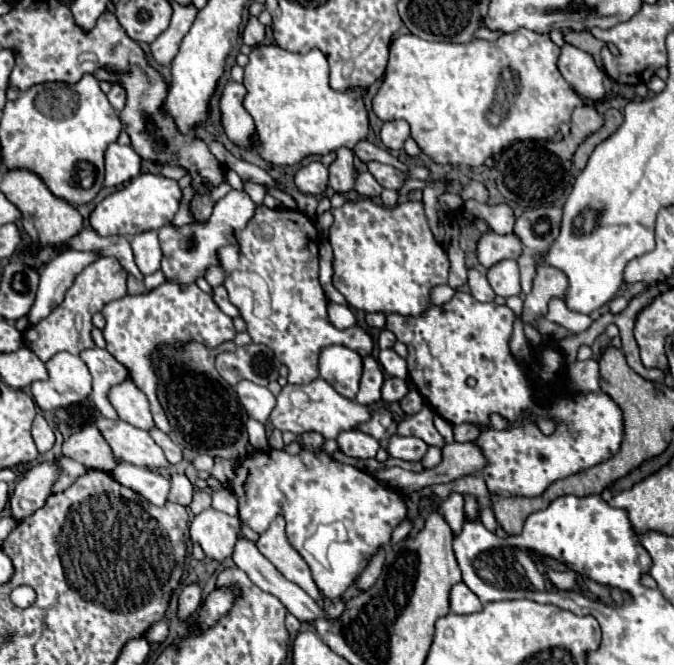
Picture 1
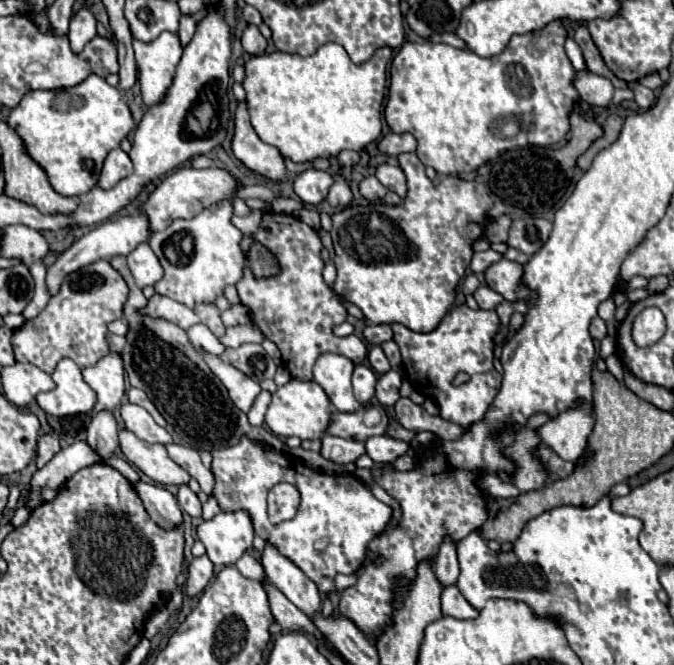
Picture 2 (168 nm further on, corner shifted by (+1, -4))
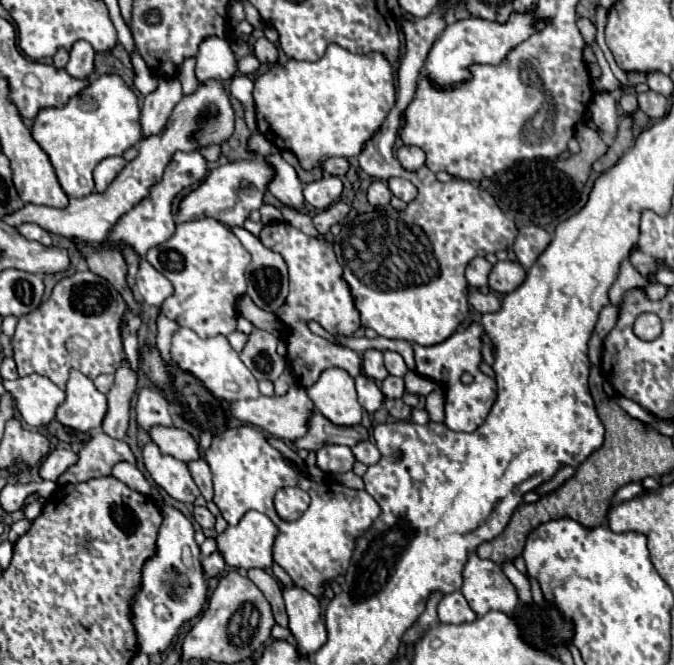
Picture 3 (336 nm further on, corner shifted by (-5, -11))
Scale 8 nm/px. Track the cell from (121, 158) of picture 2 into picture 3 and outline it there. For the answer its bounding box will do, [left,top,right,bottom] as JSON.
[93,156,125,192]

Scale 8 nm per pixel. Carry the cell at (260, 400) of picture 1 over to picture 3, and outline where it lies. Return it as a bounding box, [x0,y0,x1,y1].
[171,328,257,400]

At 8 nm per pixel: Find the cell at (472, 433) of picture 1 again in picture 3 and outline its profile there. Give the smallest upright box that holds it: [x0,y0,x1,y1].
[385,398,411,420]

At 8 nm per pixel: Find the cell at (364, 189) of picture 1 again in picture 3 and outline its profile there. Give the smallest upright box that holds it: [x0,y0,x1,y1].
[367,180,393,206]

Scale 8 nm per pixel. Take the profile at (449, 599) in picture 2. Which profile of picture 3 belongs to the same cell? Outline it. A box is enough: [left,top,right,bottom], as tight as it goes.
[437,592,477,624]

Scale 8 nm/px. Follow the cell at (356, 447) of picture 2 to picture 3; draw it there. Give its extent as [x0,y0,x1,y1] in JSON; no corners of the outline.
[317,444,355,474]

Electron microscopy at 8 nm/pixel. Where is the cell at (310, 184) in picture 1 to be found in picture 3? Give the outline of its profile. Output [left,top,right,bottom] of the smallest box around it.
[303,176,343,210]

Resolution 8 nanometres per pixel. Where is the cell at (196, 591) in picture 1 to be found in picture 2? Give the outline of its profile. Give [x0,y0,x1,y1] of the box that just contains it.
[185,555,213,597]

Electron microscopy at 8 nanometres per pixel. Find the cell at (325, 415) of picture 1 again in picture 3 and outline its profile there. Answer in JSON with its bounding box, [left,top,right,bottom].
[227,384,313,442]

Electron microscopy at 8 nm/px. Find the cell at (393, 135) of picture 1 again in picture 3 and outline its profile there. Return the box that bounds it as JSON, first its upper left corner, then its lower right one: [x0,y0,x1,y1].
[397,146,425,172]

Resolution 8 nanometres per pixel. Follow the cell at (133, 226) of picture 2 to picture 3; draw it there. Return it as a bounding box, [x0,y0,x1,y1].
[111,152,207,256]

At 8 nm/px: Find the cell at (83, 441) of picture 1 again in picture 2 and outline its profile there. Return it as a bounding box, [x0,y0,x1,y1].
[87,411,117,461]

